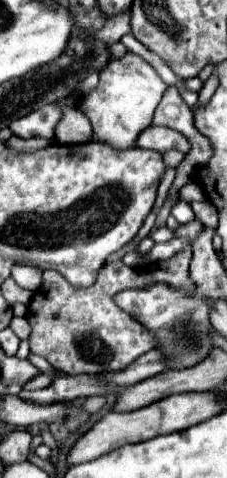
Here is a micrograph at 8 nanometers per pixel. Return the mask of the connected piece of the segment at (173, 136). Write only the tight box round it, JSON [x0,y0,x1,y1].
[137,124,189,154]

